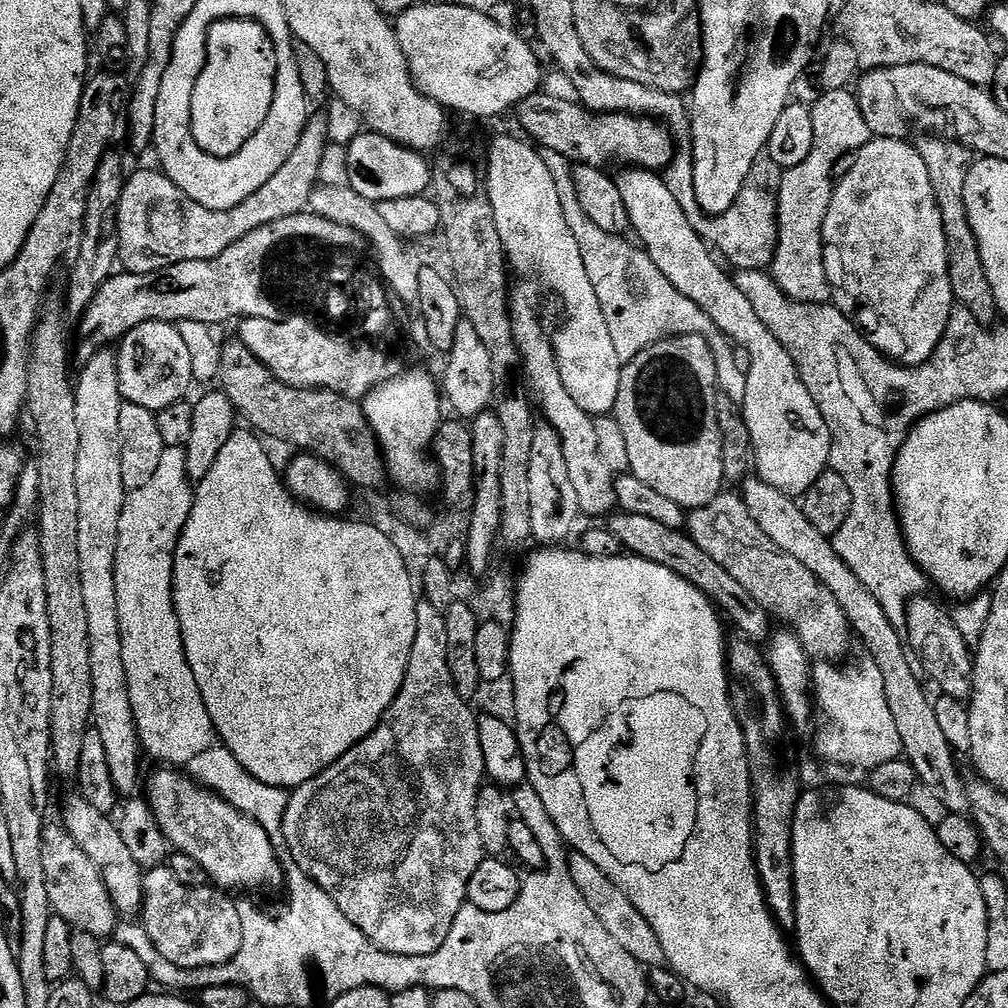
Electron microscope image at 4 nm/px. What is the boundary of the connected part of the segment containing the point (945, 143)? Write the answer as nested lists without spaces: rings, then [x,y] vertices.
[[[928,134],[921,140],[924,141],[919,141],[918,147],[922,154],[922,162],[926,162],[926,170],[930,170],[934,198],[938,202],[942,226],[946,230],[950,286],[956,295],[956,304],[970,310],[970,314],[974,314],[974,318],[978,318],[980,324],[995,325],[998,313],[994,302],[994,290],[990,290],[990,282],[986,279],[986,266],[982,266],[982,254],[978,254],[978,238],[974,238],[974,230],[970,230],[970,218],[966,214],[964,201],[966,174],[972,169],[974,154],[966,146],[946,140],[943,136]]]

